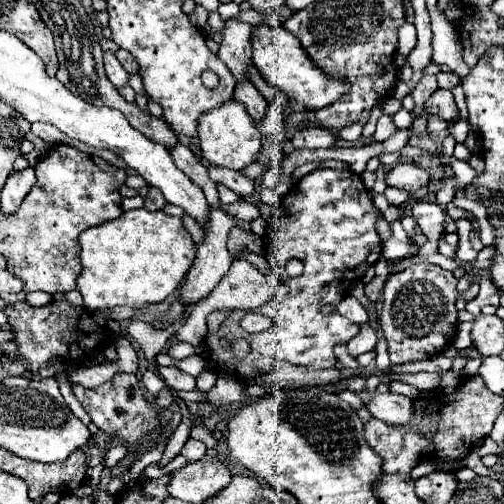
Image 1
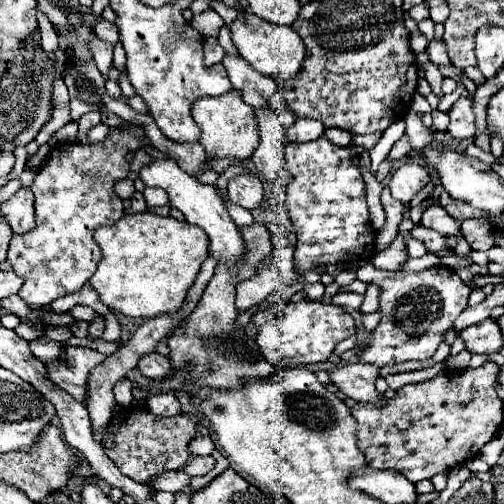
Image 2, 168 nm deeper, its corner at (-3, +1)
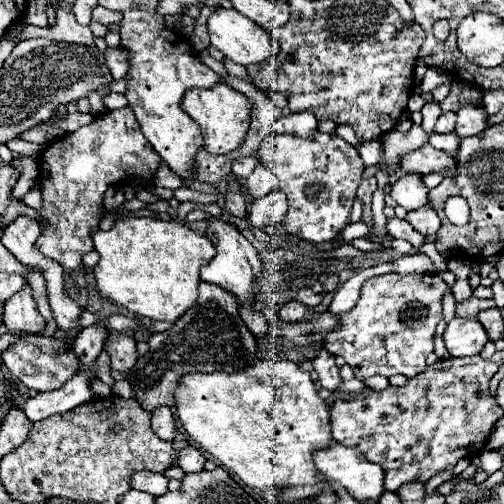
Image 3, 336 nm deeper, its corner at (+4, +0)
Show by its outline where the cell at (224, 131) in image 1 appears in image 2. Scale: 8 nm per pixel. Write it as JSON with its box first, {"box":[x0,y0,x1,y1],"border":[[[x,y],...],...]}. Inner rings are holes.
{"box":[193,89,259,159],"border":[[[231,89],[225,95],[219,97],[201,97],[193,105],[193,119],[201,127],[201,139],[199,143],[207,151],[211,159],[221,157],[237,157],[237,159],[249,159],[255,151],[259,139],[257,139],[257,121],[255,121],[255,109],[247,105],[241,99],[241,93],[237,89]]]}

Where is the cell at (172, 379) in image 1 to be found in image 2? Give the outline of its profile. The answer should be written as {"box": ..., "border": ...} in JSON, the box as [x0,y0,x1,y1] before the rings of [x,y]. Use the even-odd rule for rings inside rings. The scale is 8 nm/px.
{"box":[137,353,171,379],"border":[[[151,353],[147,357],[141,357],[137,369],[139,369],[141,375],[151,377],[151,379],[159,379],[159,377],[163,377],[163,373],[171,371],[169,369],[169,359],[159,355],[159,353]]]}

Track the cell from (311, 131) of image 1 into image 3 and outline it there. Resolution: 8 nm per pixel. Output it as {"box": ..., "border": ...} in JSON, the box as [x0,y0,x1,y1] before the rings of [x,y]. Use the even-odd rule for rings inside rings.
{"box":[274,112,318,138],"border":[[[300,112],[300,114],[288,114],[288,116],[280,116],[274,122],[274,132],[280,134],[292,134],[298,138],[308,138],[316,132],[318,120],[308,114],[308,112]]]}

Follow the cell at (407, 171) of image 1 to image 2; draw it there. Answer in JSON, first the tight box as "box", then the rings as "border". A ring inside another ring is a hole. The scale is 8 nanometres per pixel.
{"box":[391,161,429,203],"border":[[[417,161],[403,163],[391,177],[391,195],[401,203],[411,203],[411,199],[429,183],[429,171]]]}

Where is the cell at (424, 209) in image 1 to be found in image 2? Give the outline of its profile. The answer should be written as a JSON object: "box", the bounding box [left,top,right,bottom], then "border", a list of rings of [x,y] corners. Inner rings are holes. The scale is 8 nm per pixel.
{"box":[421,205,461,235],"border":[[[431,205],[431,207],[423,213],[421,225],[423,225],[423,227],[429,227],[429,229],[435,229],[435,231],[439,231],[441,235],[461,235],[459,223],[457,223],[453,217],[449,217],[449,215],[445,213],[445,209],[439,207],[439,205]]]}

